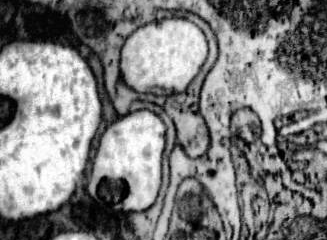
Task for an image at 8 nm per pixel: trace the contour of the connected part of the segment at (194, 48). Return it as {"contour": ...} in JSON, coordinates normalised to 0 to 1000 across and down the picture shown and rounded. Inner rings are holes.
{"contour":[[[520,71],[465,88],[416,121],[373,196],[373,338],[422,379],[465,396],[532,396],[557,388],[587,329],[606,313],[636,229],[636,179],[606,104],[557,71]]]}

